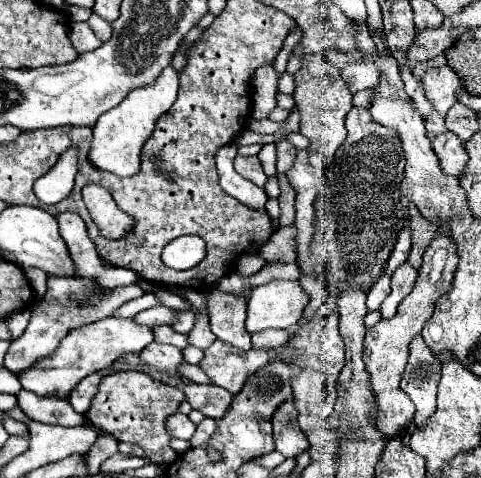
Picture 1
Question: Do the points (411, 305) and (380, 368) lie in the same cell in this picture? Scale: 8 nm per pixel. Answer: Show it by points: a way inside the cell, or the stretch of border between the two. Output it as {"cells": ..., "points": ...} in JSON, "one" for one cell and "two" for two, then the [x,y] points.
{"cells":"one","points":[[402,323]]}

